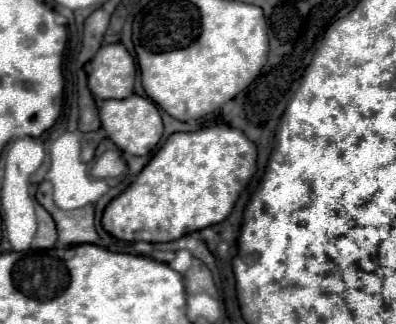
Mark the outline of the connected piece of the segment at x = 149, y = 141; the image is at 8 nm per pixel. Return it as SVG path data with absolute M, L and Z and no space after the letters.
M131 95L121 101L113 101L113 99L103 101L103 105L99 109L99 117L101 117L101 127L107 131L107 137L125 153L149 155L161 141L161 135L163 135L161 113L155 107L155 103L149 101L147 97Z

